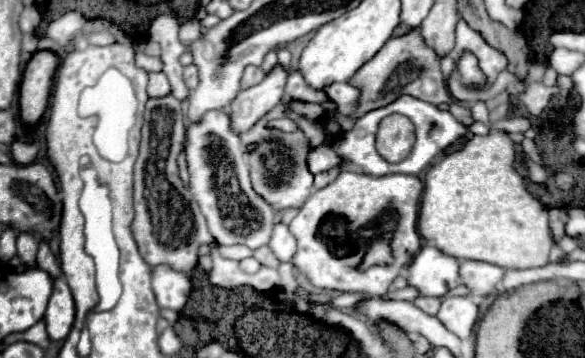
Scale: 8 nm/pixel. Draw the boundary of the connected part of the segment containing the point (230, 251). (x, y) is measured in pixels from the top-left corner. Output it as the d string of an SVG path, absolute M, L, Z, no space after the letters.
M217 244L217 248L225 254L225 258L231 258L231 260L243 260L243 258L253 254L253 250L243 246L243 244L239 244L239 246L225 246L225 248L221 244Z

